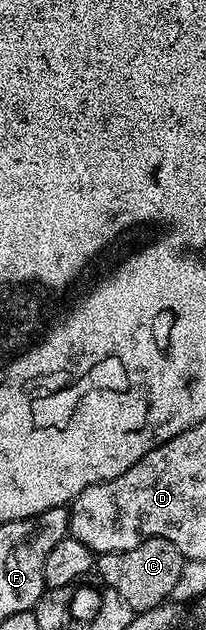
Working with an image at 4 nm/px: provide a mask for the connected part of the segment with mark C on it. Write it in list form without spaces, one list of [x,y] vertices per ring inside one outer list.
[[[143,538],[133,549],[99,555],[97,575],[99,571],[103,578],[102,586],[106,590],[119,594],[138,613],[170,600],[173,585],[177,585],[177,577],[181,577],[184,562],[183,554],[177,545],[173,545],[173,541]]]

